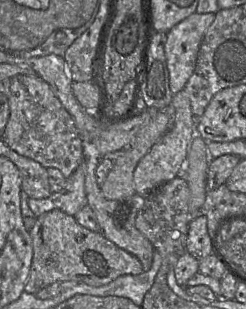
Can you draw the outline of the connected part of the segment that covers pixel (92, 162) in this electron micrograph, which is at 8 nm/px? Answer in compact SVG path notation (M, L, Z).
M87 157L84 159L87 205L90 206L96 215L100 232L103 236L119 248L135 256L141 262L143 271L148 271L152 265L155 248L135 226L135 219L142 206L144 197L135 193L134 195L121 200L106 199L103 196L100 185L97 184L95 178L95 171L101 160L102 159L98 159L96 157Z

